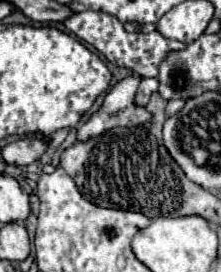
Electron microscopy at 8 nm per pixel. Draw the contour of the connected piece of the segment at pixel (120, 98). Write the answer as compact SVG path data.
M127 76L119 80L107 92L101 108L83 126L77 128L77 140L85 142L115 126L133 128L139 124L151 124L151 112L135 104L139 80L141 80L139 76Z

